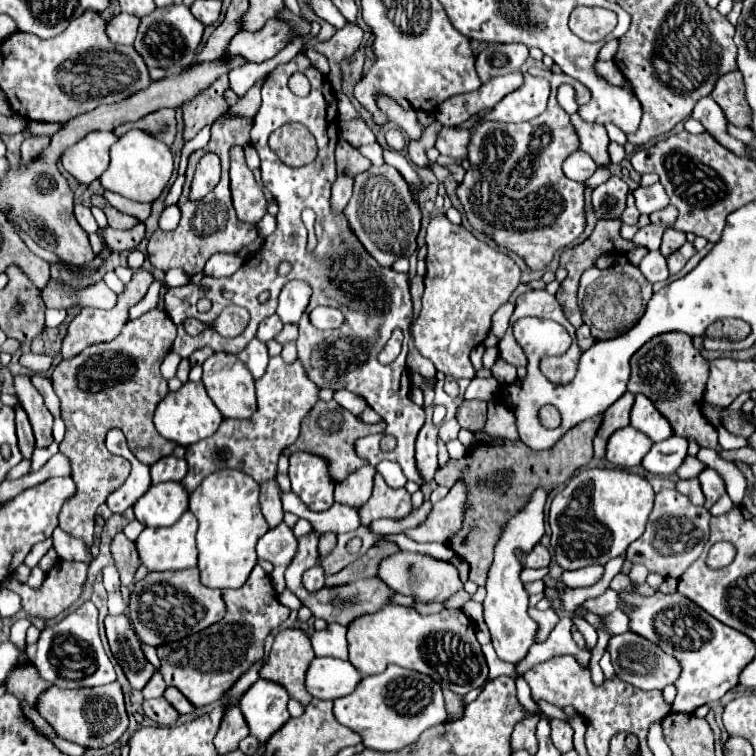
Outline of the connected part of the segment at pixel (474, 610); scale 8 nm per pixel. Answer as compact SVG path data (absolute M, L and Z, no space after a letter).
M470 600L470 602L466 602L464 604L464 612L466 612L466 616L476 624L476 626L480 626L482 622L484 622L484 604L482 602L474 602L474 600Z

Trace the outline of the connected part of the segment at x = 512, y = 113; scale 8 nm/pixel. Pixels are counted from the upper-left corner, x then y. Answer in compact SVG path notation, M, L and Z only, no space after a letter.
M526 74L526 84L518 90L504 96L490 112L488 116L480 118L482 122L524 122L540 116L540 112L546 110L546 102L550 95L550 85L547 80L534 78Z

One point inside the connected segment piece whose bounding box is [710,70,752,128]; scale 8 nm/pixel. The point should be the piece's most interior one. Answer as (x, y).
(728, 93)

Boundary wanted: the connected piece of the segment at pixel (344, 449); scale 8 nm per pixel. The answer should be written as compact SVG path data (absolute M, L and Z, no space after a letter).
M318 400L316 406L312 408L312 412L308 412L308 416L302 420L300 438L296 440L296 444L292 444L292 446L288 446L284 450L284 456L290 458L296 452L316 454L316 456L320 456L320 458L324 458L328 462L328 470L330 470L332 482L342 482L354 470L358 470L358 468L362 468L366 464L366 460L358 458L356 452L354 452L354 442L358 440L358 436L368 436L368 434L384 432L384 428L386 428L384 420L378 422L378 424L364 424L354 414L350 414L342 406L338 406L334 400L330 400L330 402Z

